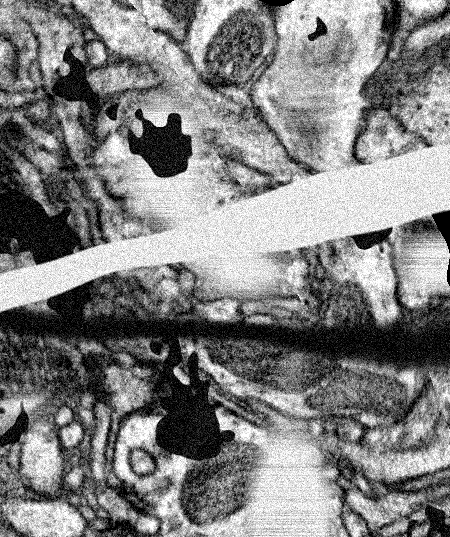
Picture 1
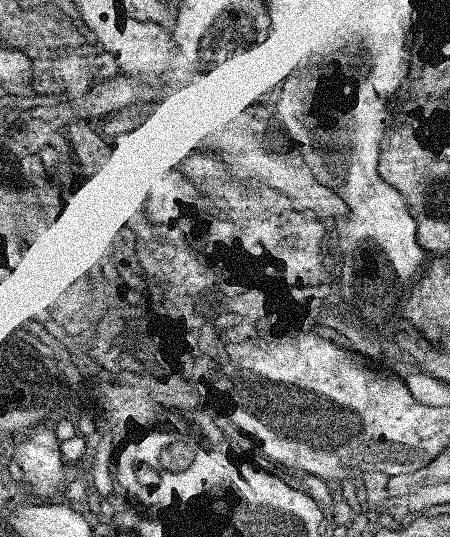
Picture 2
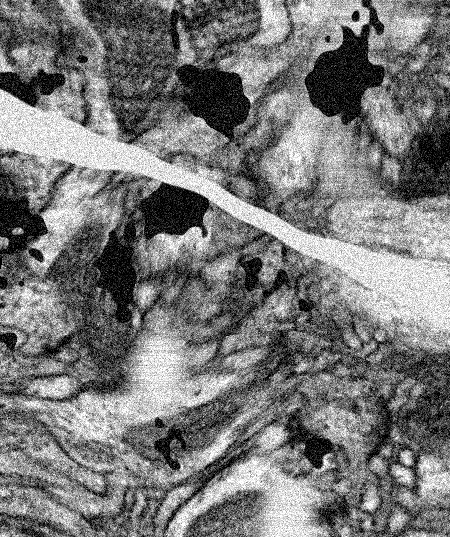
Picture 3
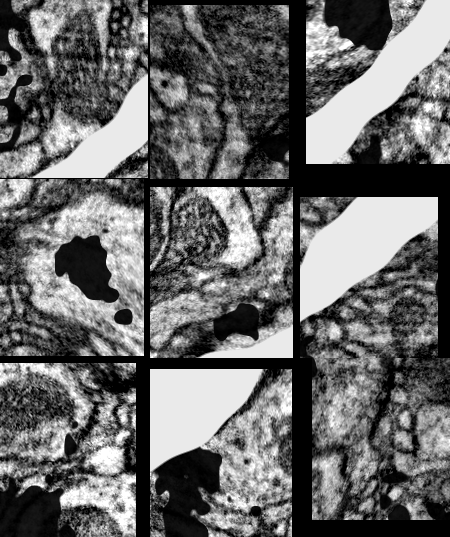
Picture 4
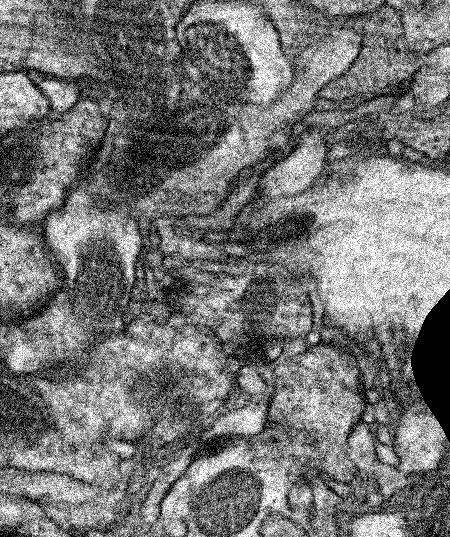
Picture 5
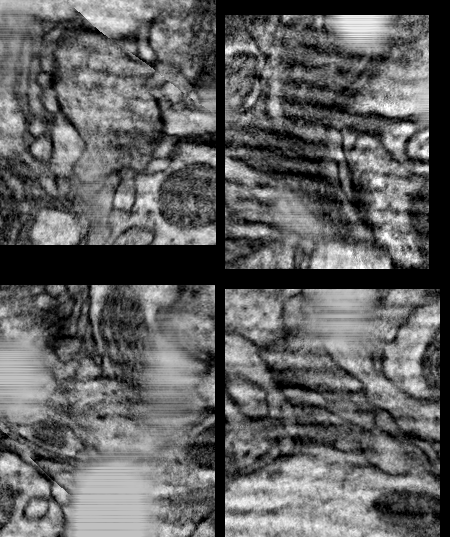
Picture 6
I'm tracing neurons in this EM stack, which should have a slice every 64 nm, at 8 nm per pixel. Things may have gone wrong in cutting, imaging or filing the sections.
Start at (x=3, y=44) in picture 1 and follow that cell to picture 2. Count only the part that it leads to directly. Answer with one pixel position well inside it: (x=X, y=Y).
(x=6, y=66)

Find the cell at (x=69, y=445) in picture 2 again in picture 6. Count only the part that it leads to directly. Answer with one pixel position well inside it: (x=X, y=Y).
(x=41, y=150)

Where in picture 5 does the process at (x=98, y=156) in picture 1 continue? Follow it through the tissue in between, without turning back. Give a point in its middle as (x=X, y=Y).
(x=305, y=165)

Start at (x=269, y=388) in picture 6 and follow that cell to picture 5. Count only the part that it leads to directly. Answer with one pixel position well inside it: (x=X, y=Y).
(x=447, y=59)

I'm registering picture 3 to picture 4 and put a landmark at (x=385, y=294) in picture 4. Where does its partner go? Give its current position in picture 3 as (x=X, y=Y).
(x=217, y=271)

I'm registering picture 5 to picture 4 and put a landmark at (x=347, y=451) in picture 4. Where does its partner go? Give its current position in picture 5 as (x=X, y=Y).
(x=323, y=435)

